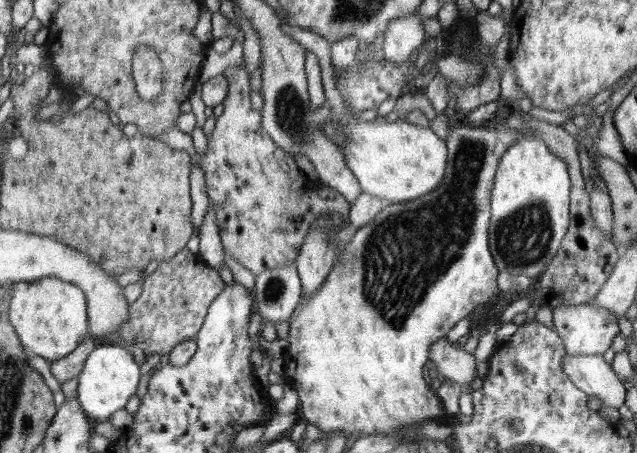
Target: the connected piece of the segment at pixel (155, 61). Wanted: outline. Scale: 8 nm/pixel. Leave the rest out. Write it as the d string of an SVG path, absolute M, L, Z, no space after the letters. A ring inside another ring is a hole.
M138 46L132 58L132 76L136 82L138 96L142 100L154 100L162 92L162 66L156 52L148 46Z

